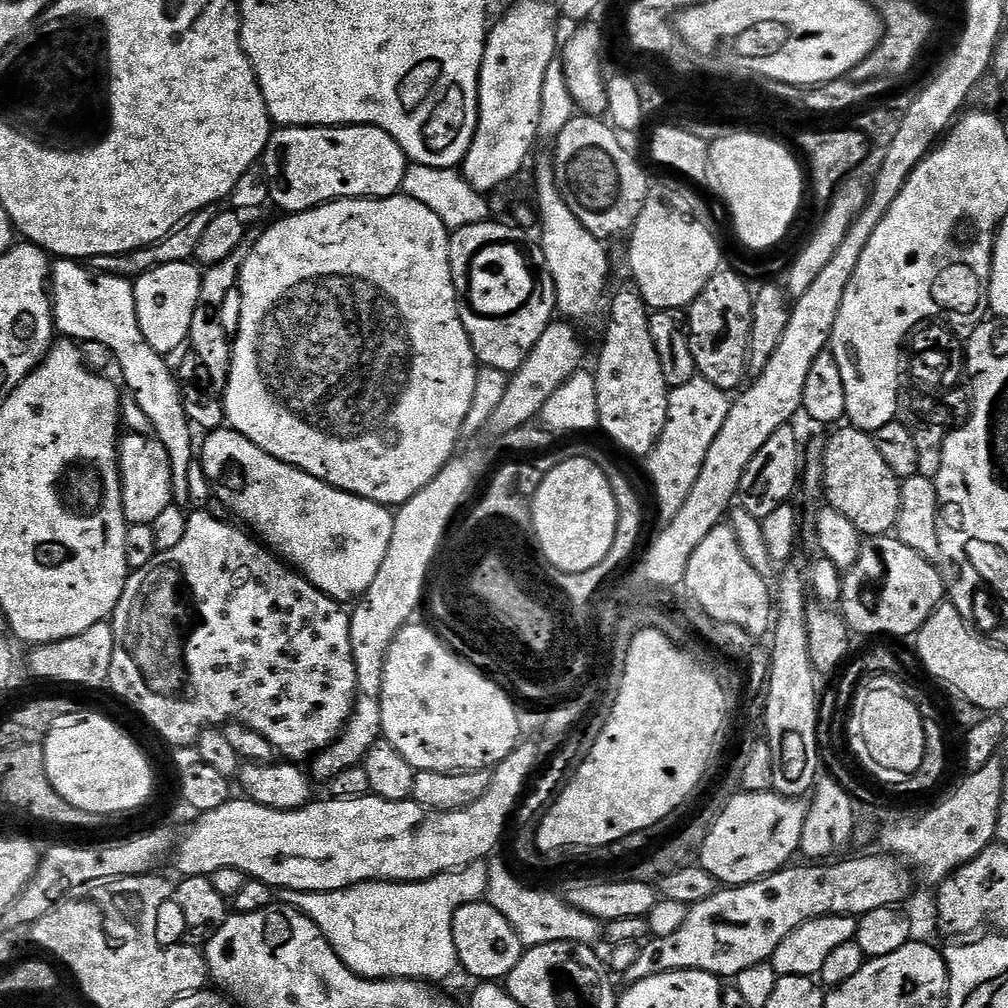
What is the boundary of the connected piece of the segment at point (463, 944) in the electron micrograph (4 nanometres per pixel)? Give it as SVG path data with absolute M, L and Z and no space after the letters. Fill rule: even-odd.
M487 902L463 904L454 916L454 940L460 958L460 968L468 971L476 982L500 982L518 966L526 945L501 912Z

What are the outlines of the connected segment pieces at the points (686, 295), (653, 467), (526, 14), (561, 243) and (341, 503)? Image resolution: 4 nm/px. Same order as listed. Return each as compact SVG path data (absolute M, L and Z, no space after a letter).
M664 192L649 198L630 239L632 272L640 283L638 291L649 309L687 309L721 271L720 240L708 221L708 208L688 200L684 192Z
M697 378L685 384L676 384L669 393L668 429L657 445L654 454L647 457L648 472L656 487L656 500L668 511L675 514L690 498L699 475L702 474L706 456L718 438L724 423L732 412L734 403L729 393L722 391L714 382Z
M516 4L497 24L495 21L491 25L484 66L480 71L480 126L462 165L464 176L485 194L491 193L491 188L502 187L523 170L536 139L542 133L544 94L550 84L548 71L558 60L562 48L562 36L560 40L560 32L556 29L556 12L558 16L557 5L555 8L552 4Z
M544 162L537 166L536 178L544 204L542 212L540 210L540 222L543 222L547 236L543 245L555 278L559 313L574 322L592 320L602 313L605 315L610 306L609 301L604 301L610 274L610 258L603 245L605 243L585 227L573 207L571 209L566 205L550 163Z
M231 426L209 431L207 436L202 467L214 485L215 495L221 496L230 507L236 508L237 514L245 520L243 523L249 529L257 528L252 530L259 533L263 543L275 549L319 592L341 602L349 602L348 600L352 599L355 601L363 597L374 578L378 578L378 572L382 570L384 559L388 556L390 540L394 534L393 513L383 504L376 504L373 500L361 496L352 496L306 474L300 468L282 463L278 458L266 454L266 450L254 446L250 438L246 438Z

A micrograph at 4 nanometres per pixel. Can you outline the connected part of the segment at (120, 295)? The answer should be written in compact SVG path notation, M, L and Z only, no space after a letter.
M60 258L50 268L50 295L57 329L67 339L77 342L93 340L116 355L120 372L124 375L129 390L136 395L136 402L144 411L145 418L152 423L151 431L170 454L175 503L180 506L187 505L190 501L188 479L194 467L194 425L188 418L189 405L186 403L185 393L182 388L180 392L180 384L176 381L171 366L167 364L169 361L155 352L144 337L143 328L139 324L133 281L127 276L112 276L108 272L95 271L71 258Z

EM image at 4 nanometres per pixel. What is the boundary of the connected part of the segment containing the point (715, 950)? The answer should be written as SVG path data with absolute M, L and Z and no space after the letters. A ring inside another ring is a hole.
M891 854L883 855L856 856L853 860L840 858L835 862L804 862L801 868L789 866L749 884L723 887L715 895L706 898L706 902L691 905L688 920L681 929L674 930L674 934L653 935L641 947L634 966L630 966L630 970L623 972L623 979L628 984L637 984L646 978L654 978L658 974L682 970L702 970L709 972L712 976L734 978L742 974L742 970L750 970L750 966L758 966L771 961L774 950L778 950L781 942L794 930L798 930L798 926L806 922L823 916L859 918L870 910L903 905L903 900L912 892L913 873L901 857Z

